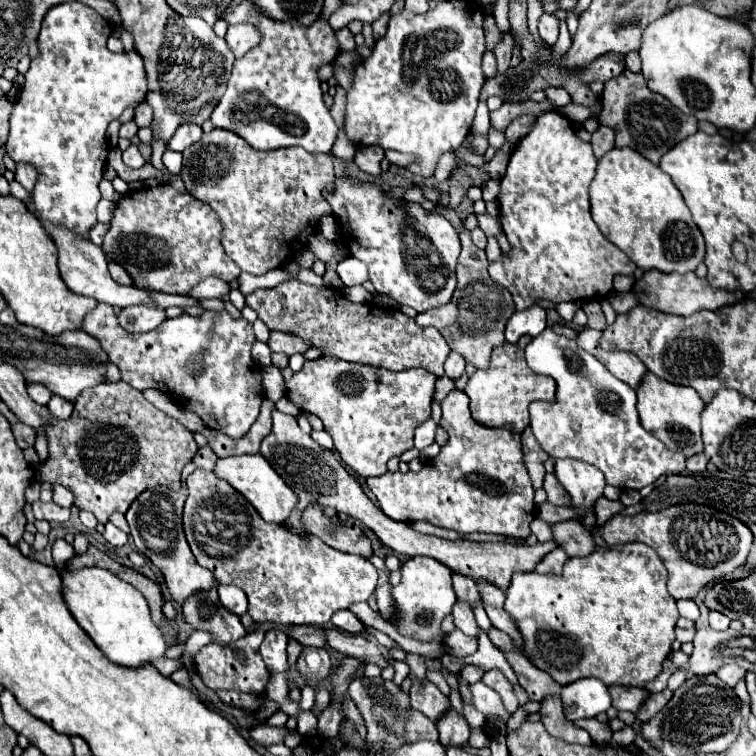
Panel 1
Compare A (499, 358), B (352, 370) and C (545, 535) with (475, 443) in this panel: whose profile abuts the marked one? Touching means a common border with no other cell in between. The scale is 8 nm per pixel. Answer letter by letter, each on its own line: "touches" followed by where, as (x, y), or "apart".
A: touches (484, 424)
B: touches (377, 475)
C: touches (530, 524)

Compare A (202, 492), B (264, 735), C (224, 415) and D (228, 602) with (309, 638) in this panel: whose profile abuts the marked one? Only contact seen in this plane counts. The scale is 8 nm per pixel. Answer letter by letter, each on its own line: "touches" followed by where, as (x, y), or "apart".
A: touches (304, 624)
B: apart
C: apart
D: apart

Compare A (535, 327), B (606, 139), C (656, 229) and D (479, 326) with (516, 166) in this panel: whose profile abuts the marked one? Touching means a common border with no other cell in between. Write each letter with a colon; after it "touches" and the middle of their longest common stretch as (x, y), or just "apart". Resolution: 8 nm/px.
A: touches (526, 308)
B: touches (592, 151)
C: touches (597, 225)
D: touches (501, 286)

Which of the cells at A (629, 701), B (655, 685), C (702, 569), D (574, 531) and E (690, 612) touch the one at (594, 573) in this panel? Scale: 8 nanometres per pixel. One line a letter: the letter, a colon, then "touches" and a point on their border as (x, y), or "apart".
A: touches (625, 685)
B: touches (651, 679)
C: touches (659, 558)
D: touches (584, 556)
E: touches (677, 608)

